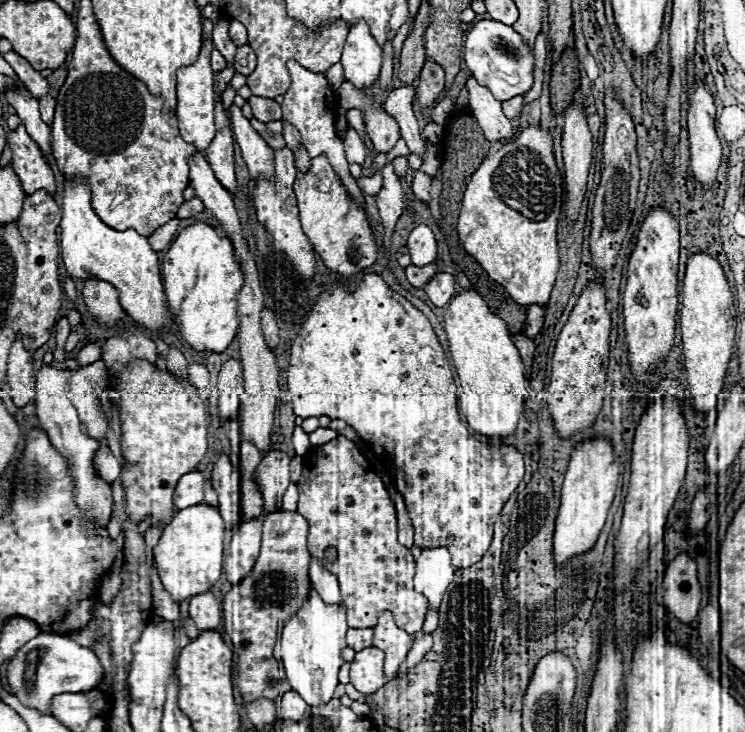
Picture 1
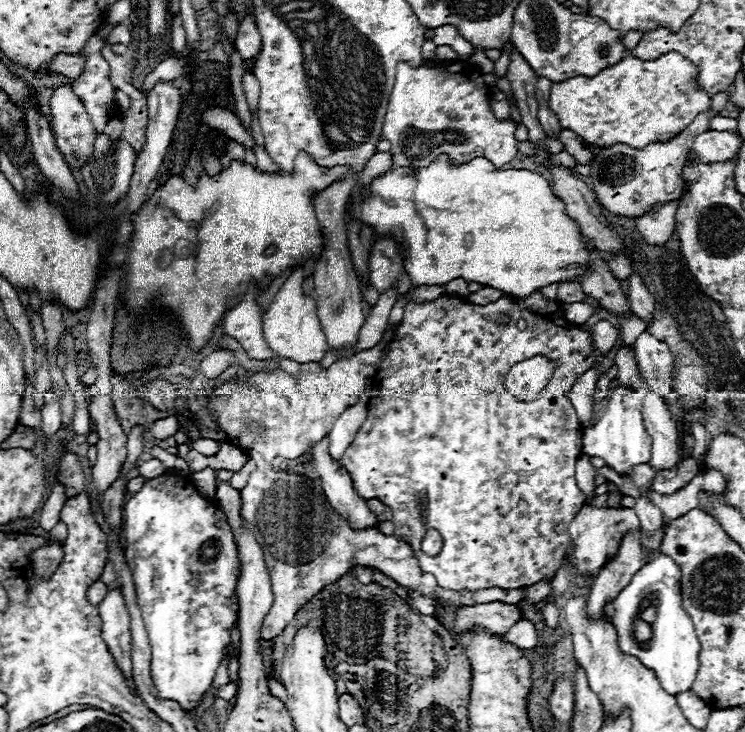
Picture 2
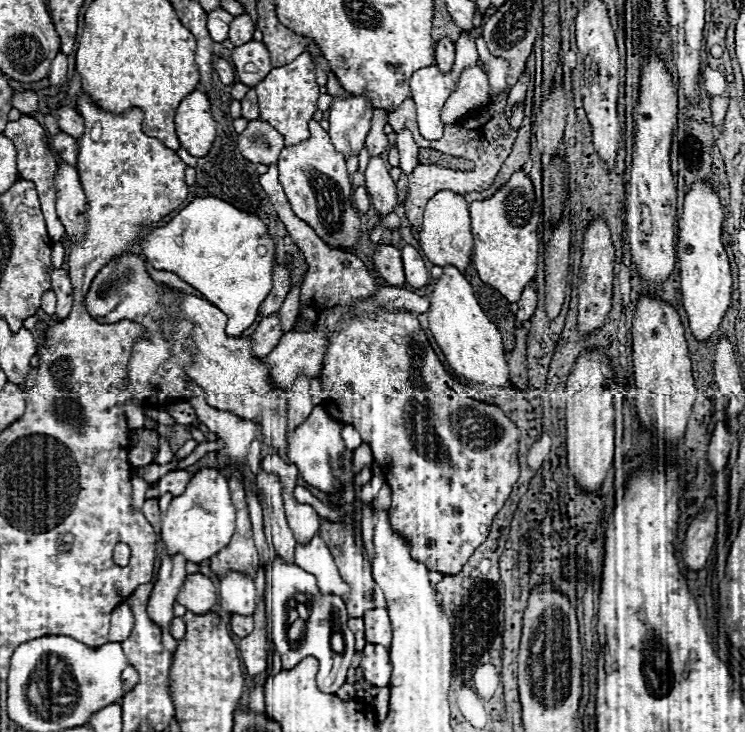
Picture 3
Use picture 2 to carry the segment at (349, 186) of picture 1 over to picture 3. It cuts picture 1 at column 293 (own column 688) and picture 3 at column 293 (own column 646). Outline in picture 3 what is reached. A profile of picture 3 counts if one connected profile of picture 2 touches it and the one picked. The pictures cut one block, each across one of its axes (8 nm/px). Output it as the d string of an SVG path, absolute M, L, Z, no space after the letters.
M308 52L300 54L294 62L286 64L286 66L272 68L270 74L262 82L258 82L254 86L254 90L258 94L260 120L264 120L270 126L274 126L284 136L284 144L286 146L294 146L294 144L304 142L304 140L310 138L308 122L312 120L312 116L316 112L320 86L316 82L314 66L312 66L312 60L310 60Z

